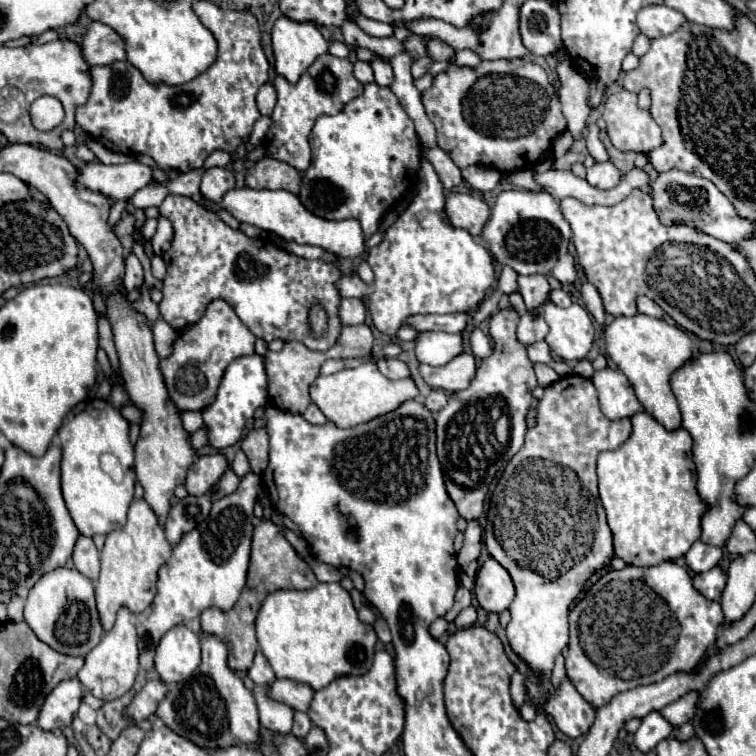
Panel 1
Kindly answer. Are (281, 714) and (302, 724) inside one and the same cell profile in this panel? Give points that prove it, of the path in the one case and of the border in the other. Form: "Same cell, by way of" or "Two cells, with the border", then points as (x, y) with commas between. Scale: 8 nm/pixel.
Two cells, with the border (291, 733), (295, 711)

